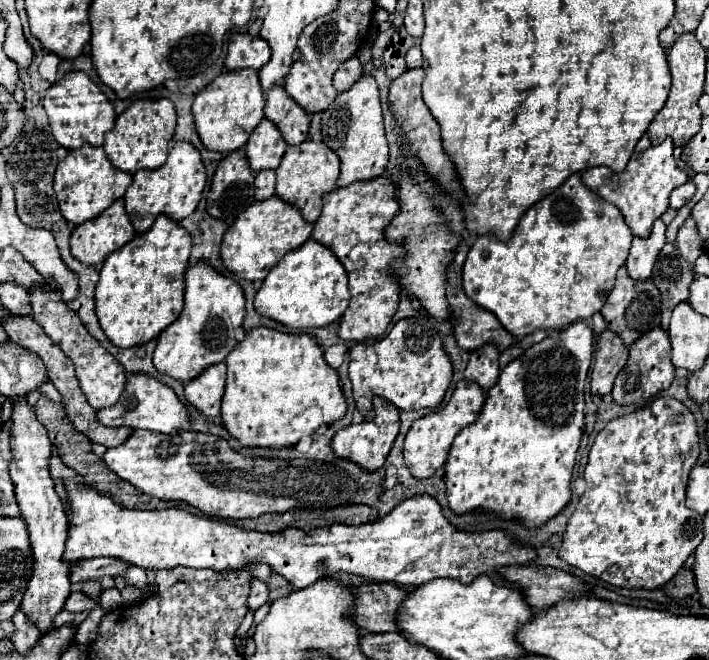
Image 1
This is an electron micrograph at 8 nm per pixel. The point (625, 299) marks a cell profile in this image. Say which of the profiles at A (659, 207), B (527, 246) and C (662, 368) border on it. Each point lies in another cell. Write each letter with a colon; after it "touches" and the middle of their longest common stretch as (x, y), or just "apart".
A: apart
B: touches (612, 287)
C: touches (644, 334)

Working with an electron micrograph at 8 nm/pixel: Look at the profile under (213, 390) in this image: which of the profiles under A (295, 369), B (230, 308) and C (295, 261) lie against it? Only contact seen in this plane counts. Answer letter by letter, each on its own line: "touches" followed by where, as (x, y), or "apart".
A: touches (223, 390)
B: touches (203, 370)
C: apart

